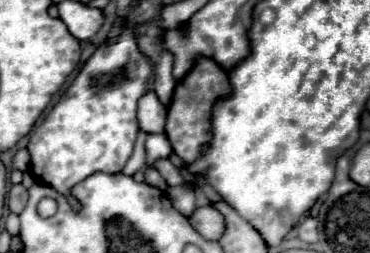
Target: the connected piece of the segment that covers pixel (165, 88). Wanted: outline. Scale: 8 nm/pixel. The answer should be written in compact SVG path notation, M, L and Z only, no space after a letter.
M165 52L161 62L155 68L155 86L153 92L157 94L159 102L169 108L173 102L173 90L177 86L177 80L171 76L171 66L173 66L173 56L171 52Z

